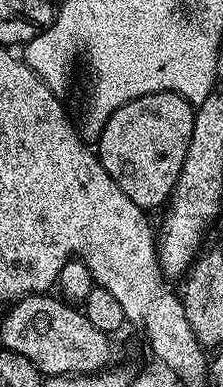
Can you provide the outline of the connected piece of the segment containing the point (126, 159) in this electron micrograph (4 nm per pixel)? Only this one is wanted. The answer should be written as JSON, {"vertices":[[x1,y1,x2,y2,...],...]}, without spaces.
{"vertices":[[164,90,158,94,139,96,127,104,123,104,109,115,105,125,100,127,101,139,95,145,97,159,103,164,107,176,135,200,142,210,153,212,153,209,164,207,169,201,169,195,173,192,173,185,177,183,177,176,183,166,185,153,191,140,193,131,194,107,185,101,183,96,169,94]]}

